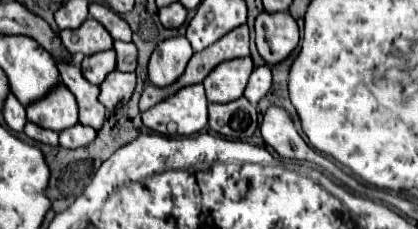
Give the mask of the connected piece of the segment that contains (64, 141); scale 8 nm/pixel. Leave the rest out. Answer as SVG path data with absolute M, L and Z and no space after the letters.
M77 122L75 126L59 132L59 144L63 148L79 148L79 146L87 146L89 142L93 142L95 138L95 130L91 126L85 126L81 122Z

